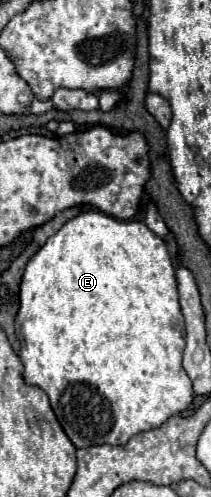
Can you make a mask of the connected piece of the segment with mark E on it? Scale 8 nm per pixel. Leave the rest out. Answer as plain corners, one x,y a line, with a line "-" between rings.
88,210
68,220
54,236
46,240
46,244
30,258
22,284
20,284
20,308
16,316
16,336
22,344
20,360
24,364
24,380
28,384
40,386
48,398
50,406
72,440
76,448
90,448
96,444
126,444
134,434
158,428
174,414
180,414
192,404
194,392
188,374
182,368
182,352
184,352
184,318
178,302
178,288
174,278
174,266
168,254
168,248
160,236
156,236
144,222
136,220
116,220
104,212

